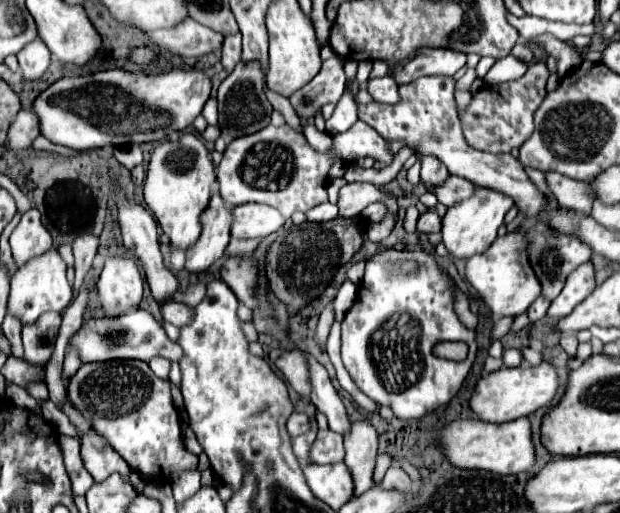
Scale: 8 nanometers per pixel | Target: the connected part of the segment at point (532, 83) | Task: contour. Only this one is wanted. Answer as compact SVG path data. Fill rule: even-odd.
M539 61L531 63L527 73L517 81L483 85L483 89L473 97L467 111L461 115L461 127L467 143L473 149L489 153L509 153L513 147L521 147L533 133L533 113L547 95L547 77L547 65L545 61Z

